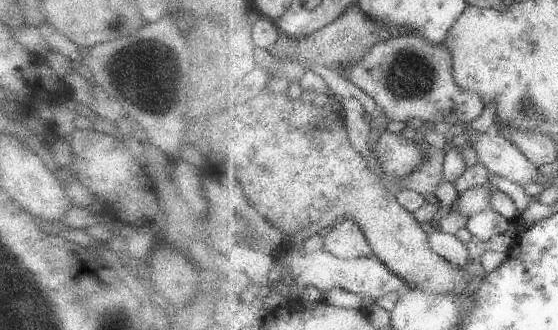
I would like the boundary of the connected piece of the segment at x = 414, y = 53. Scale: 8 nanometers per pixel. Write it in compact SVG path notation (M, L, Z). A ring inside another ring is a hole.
M409 32L402 35L392 36L388 40L378 42L360 61L356 62L355 66L352 66L349 72L351 73L348 77L352 83L364 91L364 94L369 94L376 101L378 109L380 109L384 114L392 121L410 121L410 119L419 119L426 121L427 123L438 123L439 121L445 121L450 125L455 123L466 123L470 124L474 119L478 119L482 113L484 113L484 107L488 104L485 99L482 99L482 96L464 91L458 83L456 83L455 75L453 74L453 63L454 56L450 48L444 43L442 46L440 44L433 44L427 39L424 39L424 36L421 36L417 32Z

